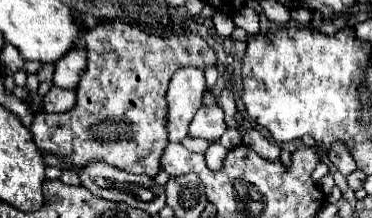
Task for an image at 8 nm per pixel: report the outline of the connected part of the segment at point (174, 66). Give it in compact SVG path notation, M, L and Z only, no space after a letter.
M102 20L94 28L88 28L84 32L84 48L88 56L88 66L76 90L78 92L76 106L64 114L38 112L30 126L34 144L42 154L54 154L66 160L66 166L70 166L74 172L82 172L84 164L102 160L104 164L116 166L132 174L156 176L160 170L160 156L168 144L168 134L166 134L168 82L178 68L194 66L204 70L208 66L216 66L214 50L204 38L192 32L160 38L118 20Z

